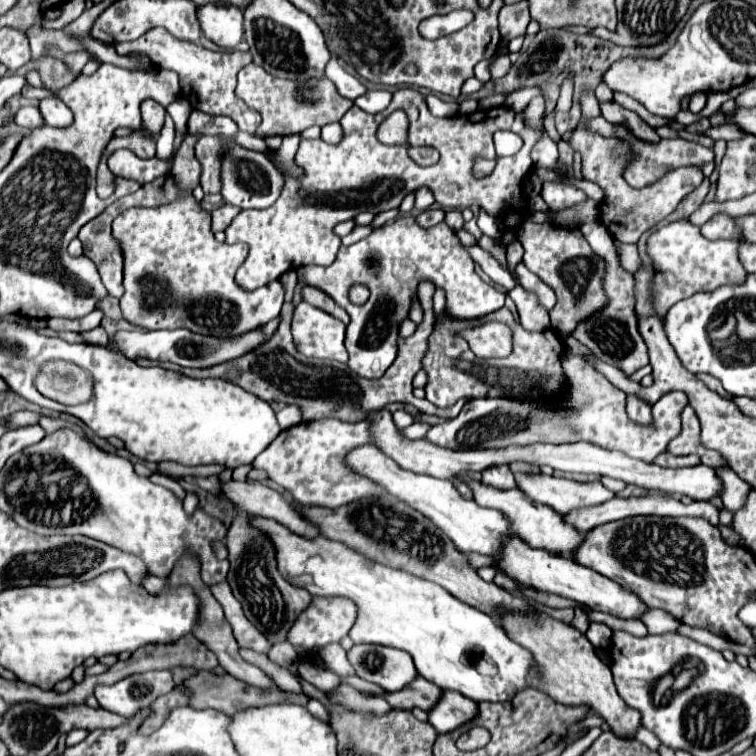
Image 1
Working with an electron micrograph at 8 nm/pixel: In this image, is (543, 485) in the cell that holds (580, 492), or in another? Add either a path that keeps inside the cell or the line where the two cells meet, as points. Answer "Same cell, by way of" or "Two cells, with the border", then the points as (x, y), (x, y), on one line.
Same cell, by way of (561, 488)

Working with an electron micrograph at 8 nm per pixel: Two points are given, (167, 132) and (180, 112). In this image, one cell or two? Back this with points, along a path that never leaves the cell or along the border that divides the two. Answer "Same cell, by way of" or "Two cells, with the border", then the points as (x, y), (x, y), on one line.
Two cells, with the border (167, 112), (170, 114), (170, 117), (172, 117), (172, 119), (174, 120), (175, 138), (177, 141)

